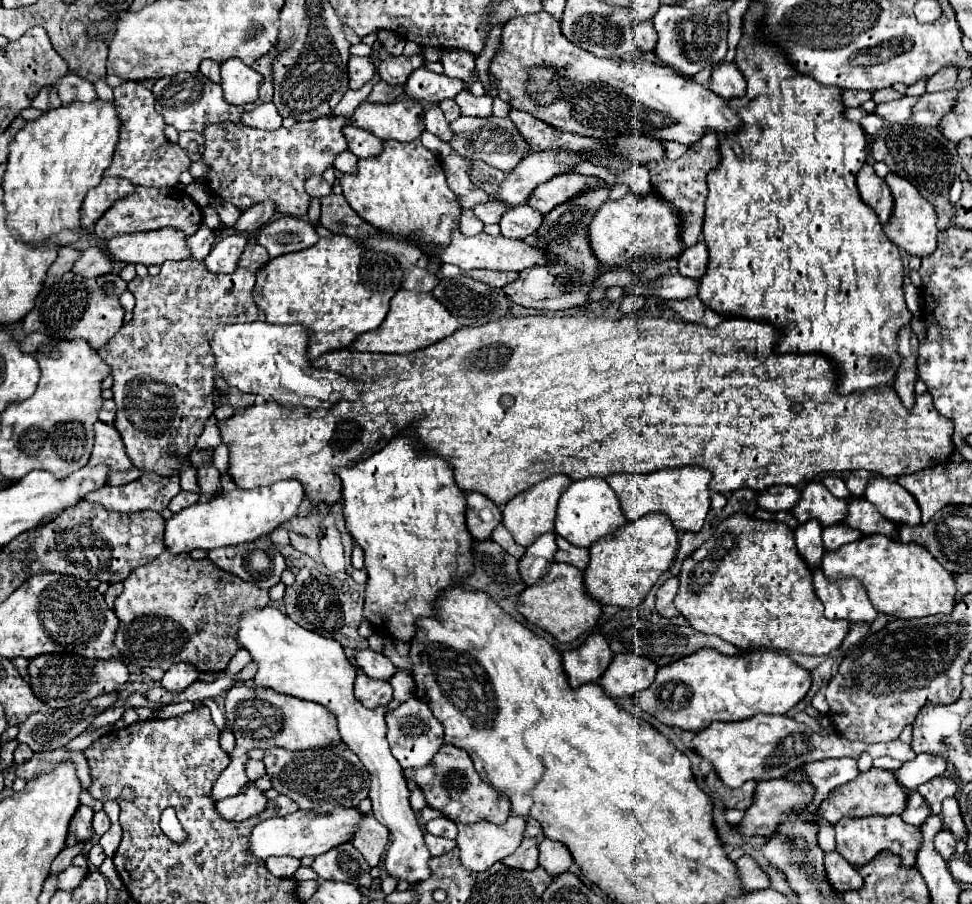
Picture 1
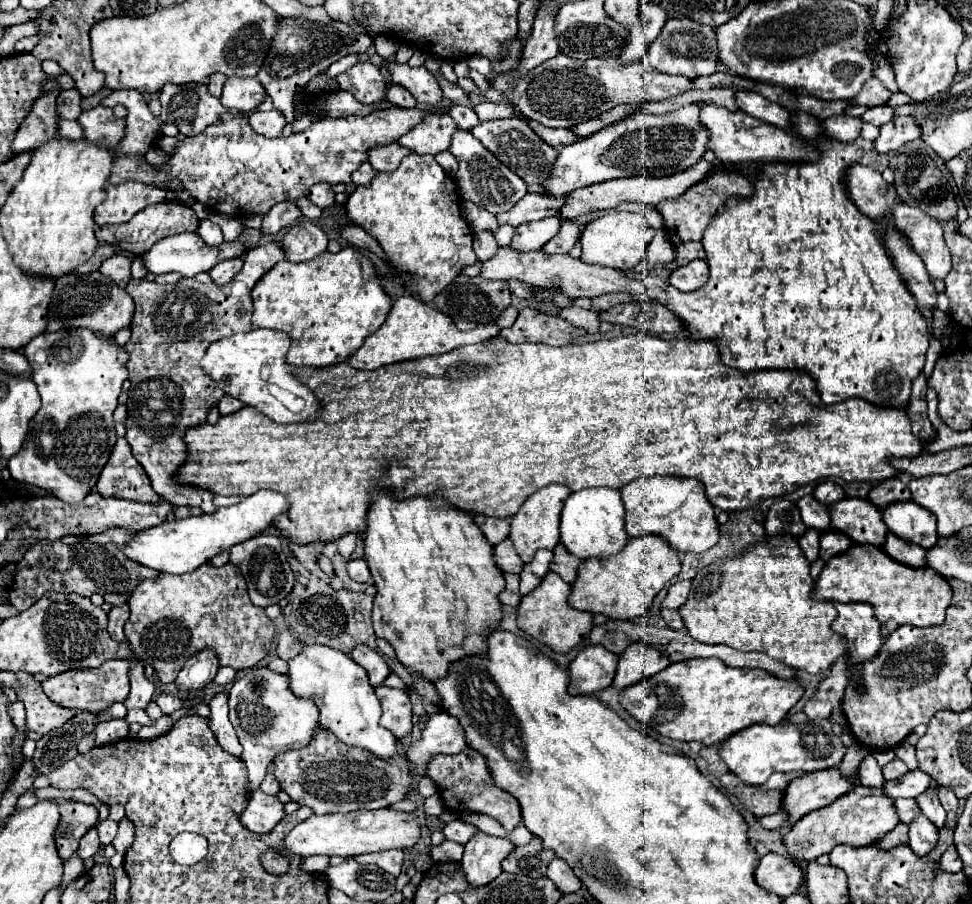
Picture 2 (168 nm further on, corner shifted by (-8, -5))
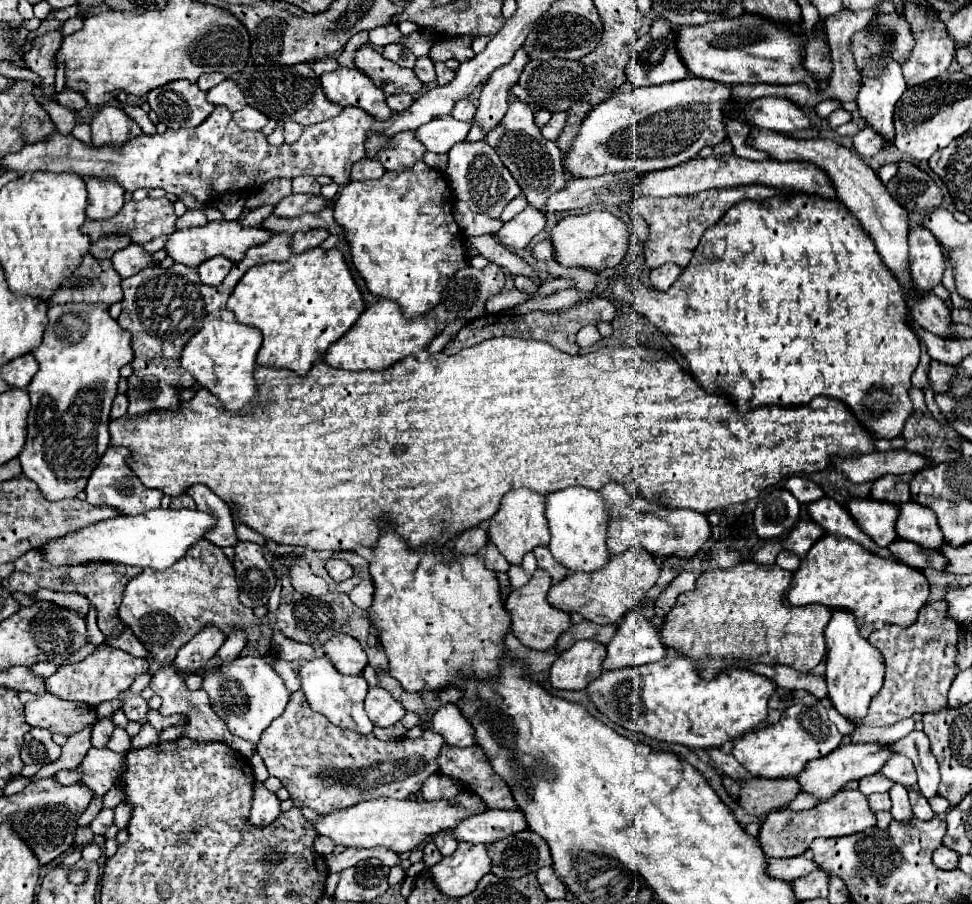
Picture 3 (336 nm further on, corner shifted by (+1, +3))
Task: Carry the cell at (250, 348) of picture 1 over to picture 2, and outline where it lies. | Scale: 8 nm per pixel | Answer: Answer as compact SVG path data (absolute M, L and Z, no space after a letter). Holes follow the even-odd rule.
M255 328L251 332L237 332L233 336L221 338L217 342L213 342L203 360L201 366L205 368L205 372L219 384L221 390L225 390L225 394L231 394L235 398L239 398L241 402L245 402L247 406L253 406L257 410L261 410L265 416L269 416L275 422L297 422L297 416L291 414L271 392L271 384L277 384L285 390L291 390L293 394L299 394L307 400L307 412L315 414L319 410L319 400L315 398L315 394L305 388L305 384L301 384L291 368L287 364L287 352L289 352L291 340L287 334L277 332L277 330L263 330L263 328ZM269 368L267 374L263 374L263 370Z

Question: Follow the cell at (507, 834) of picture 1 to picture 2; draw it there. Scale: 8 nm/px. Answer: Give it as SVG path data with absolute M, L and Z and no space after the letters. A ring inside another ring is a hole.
M477 830L475 836L465 844L465 854L461 866L465 870L465 878L473 886L483 886L493 882L503 870L503 858L513 852L515 844L509 838L491 836L487 832Z

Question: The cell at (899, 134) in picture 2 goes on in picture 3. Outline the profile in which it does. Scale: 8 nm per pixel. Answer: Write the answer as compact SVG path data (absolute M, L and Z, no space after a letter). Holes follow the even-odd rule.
M862 128L856 136L852 136L854 150L864 158L872 158L874 154L878 154L882 150L882 142L884 142L882 136L878 136L870 128Z

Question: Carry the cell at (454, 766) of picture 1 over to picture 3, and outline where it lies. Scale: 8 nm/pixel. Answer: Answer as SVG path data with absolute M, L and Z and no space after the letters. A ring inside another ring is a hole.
M444 746L442 754L438 758L438 764L440 764L440 774L446 774L446 776L458 780L464 790L478 794L488 808L504 808L504 810L516 808L516 802L514 802L514 796L512 796L508 784L492 770L492 766L480 746L470 746L470 748Z

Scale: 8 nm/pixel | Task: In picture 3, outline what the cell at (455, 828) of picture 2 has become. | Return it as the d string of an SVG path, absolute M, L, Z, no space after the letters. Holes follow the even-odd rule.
M486 810L480 816L462 820L452 834L456 840L472 844L492 844L510 834L528 830L528 822L520 810Z

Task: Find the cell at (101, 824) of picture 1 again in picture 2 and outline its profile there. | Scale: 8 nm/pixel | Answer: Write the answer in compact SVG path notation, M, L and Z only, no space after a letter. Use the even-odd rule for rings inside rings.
M111 818L101 820L101 822L97 824L97 832L99 832L101 844L103 844L103 846L107 846L107 844L111 844L111 840L113 840L113 838L115 838L115 834L117 834L117 822L113 822Z

